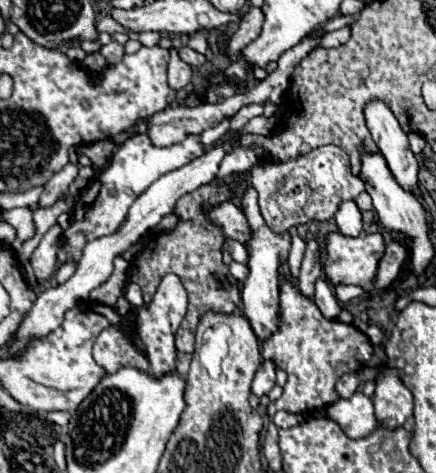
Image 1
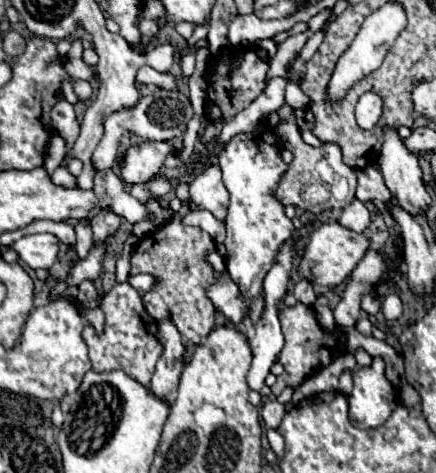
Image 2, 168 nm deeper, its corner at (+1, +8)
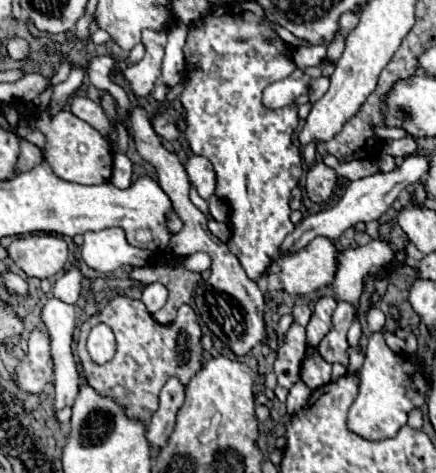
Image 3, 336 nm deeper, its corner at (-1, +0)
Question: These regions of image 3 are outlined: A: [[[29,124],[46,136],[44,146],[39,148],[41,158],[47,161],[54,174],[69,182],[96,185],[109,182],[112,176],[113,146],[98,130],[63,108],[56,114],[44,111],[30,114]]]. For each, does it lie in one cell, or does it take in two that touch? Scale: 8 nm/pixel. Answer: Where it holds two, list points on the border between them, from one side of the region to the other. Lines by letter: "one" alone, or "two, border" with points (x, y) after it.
A: one

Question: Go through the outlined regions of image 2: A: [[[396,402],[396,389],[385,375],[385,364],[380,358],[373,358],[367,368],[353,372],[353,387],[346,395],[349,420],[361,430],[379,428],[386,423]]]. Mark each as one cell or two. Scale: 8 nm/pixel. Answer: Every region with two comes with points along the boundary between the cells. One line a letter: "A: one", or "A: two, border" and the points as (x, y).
A: one

